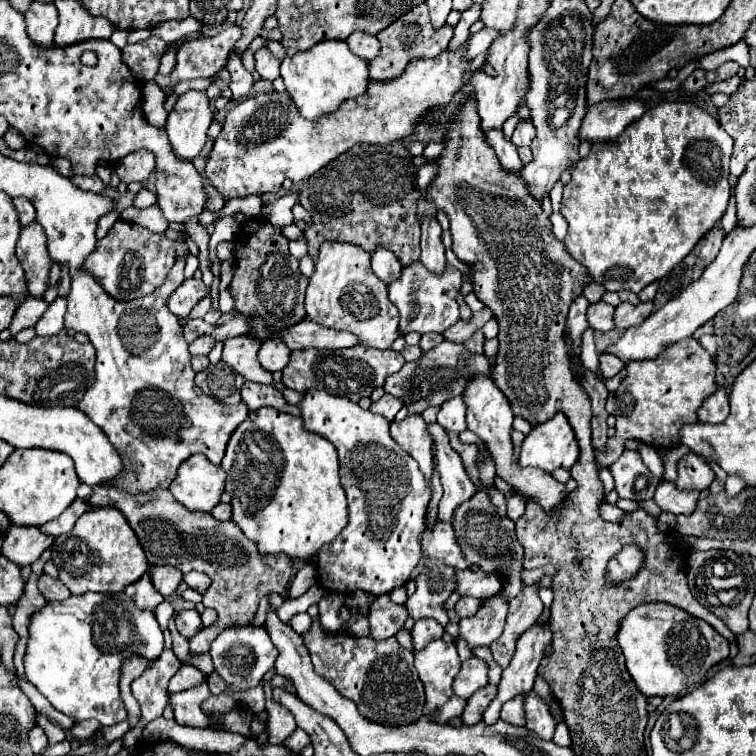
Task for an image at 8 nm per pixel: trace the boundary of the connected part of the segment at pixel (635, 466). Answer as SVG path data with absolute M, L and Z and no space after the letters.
M626 449L626 451L618 457L618 461L610 465L610 473L612 473L614 481L616 481L616 491L618 491L618 495L620 495L622 499L632 499L632 501L652 499L654 489L656 489L656 485L658 485L658 481L652 477L646 489L642 489L642 491L636 491L636 489L634 489L636 477L640 477L640 475L646 475L646 477L648 477L648 475L650 475L650 471L648 471L648 467L644 465L640 453L636 453L636 451L628 451L628 449Z

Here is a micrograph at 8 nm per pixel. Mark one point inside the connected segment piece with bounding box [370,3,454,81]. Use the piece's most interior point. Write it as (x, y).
(412, 36)

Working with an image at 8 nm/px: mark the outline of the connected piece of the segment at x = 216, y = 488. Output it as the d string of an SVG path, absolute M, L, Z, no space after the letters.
M202 453L188 457L170 483L172 495L192 511L212 511L224 491L226 473L220 465L214 465Z

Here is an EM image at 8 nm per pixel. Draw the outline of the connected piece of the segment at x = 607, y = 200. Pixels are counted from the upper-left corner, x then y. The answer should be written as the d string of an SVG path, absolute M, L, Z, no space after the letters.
M664 101L664 103L658 103L656 107L648 109L648 113L644 113L642 119L634 121L632 125L628 125L626 131L616 141L606 143L606 147L596 151L596 153L590 151L588 157L584 157L582 161L578 161L574 165L572 181L564 187L562 205L560 205L560 213L568 221L568 235L566 235L566 241L564 241L568 253L578 263L582 263L588 269L590 277L594 281L602 283L608 291L628 289L628 291L640 293L652 281L662 279L670 269L674 269L694 249L694 245L700 241L700 237L722 219L722 215L724 215L724 211L728 207L728 199L730 199L728 159L730 159L730 153L732 153L732 143L734 143L732 137L718 125L718 121L698 105L692 105L692 103L686 103L686 101Z

